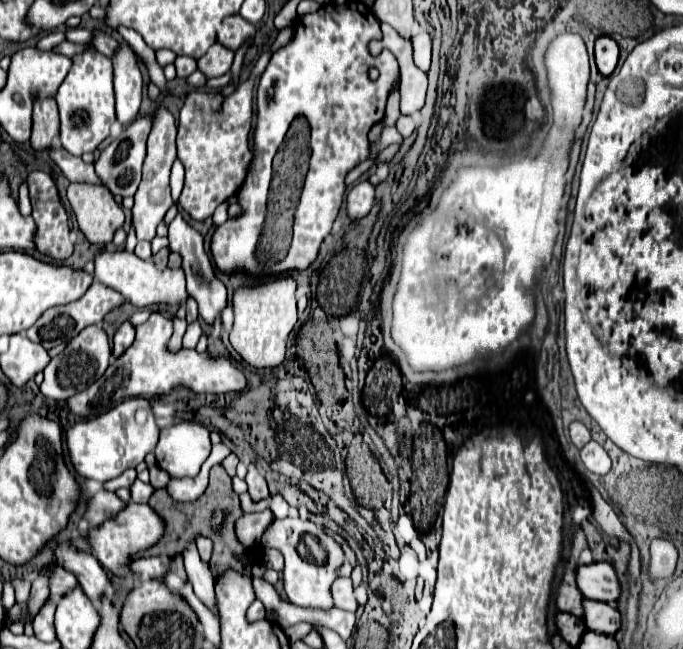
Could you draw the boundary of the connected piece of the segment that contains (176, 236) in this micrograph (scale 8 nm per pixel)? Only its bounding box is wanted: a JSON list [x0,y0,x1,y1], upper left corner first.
[169,214,227,324]

